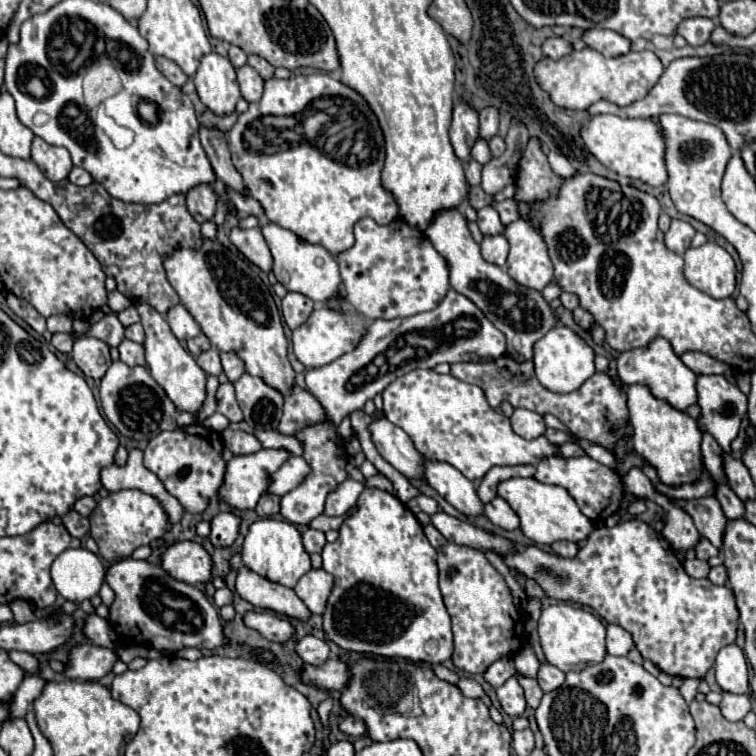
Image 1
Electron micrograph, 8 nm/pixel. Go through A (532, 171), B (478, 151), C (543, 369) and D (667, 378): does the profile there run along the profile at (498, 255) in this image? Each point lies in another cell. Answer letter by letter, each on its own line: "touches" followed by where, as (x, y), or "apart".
A: apart
B: apart
C: apart
D: apart

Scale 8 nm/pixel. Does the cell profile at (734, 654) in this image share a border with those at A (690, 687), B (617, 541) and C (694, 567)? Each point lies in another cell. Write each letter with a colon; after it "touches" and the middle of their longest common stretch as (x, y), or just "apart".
A: apart
B: touches (718, 652)
C: apart

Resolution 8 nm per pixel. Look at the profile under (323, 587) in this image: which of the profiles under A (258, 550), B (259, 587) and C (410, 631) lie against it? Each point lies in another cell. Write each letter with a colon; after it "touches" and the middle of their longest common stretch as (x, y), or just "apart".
A: touches (300, 577)
B: touches (301, 600)
C: touches (331, 589)

